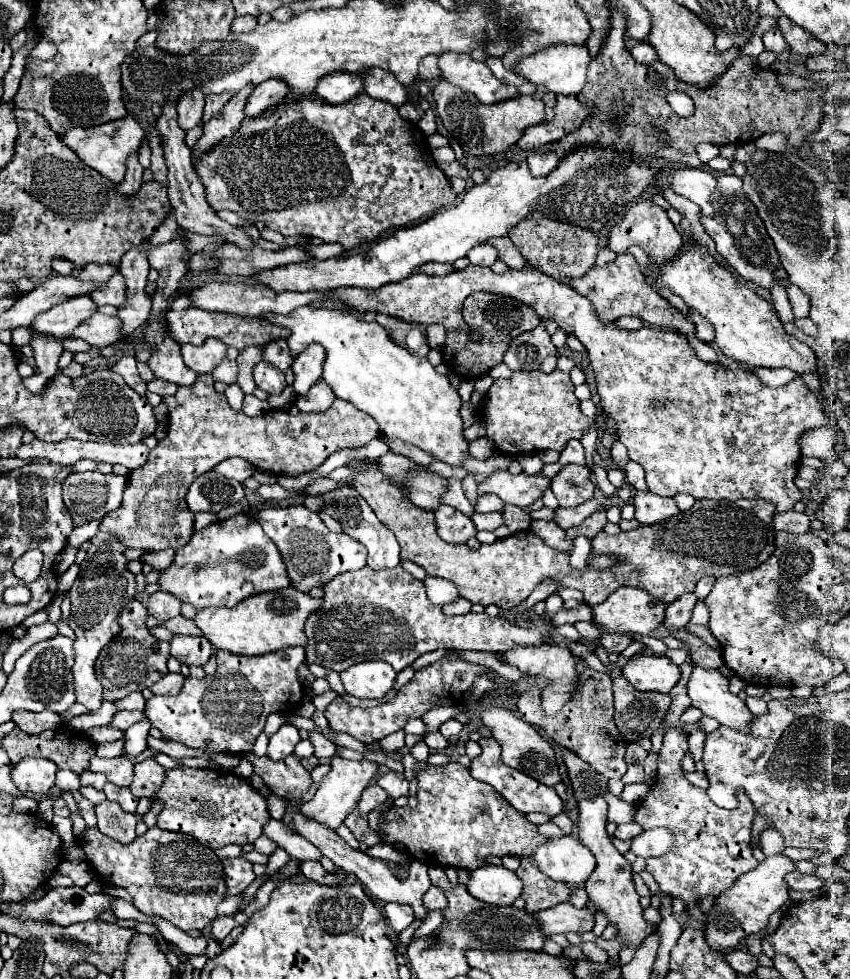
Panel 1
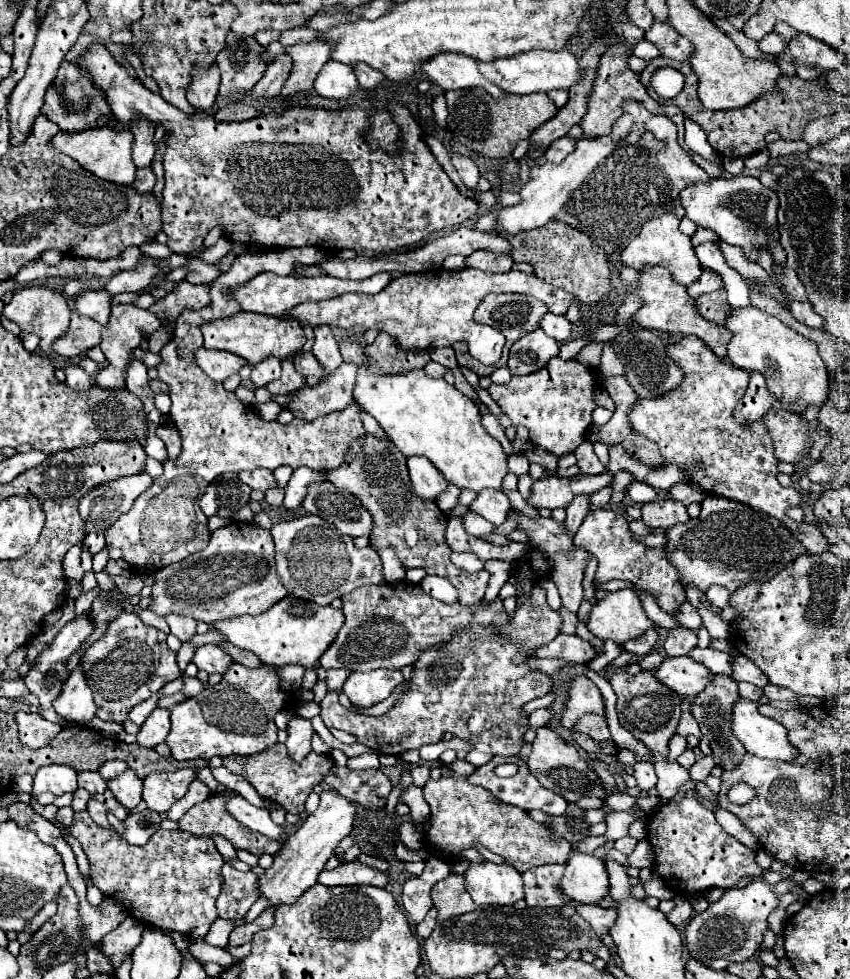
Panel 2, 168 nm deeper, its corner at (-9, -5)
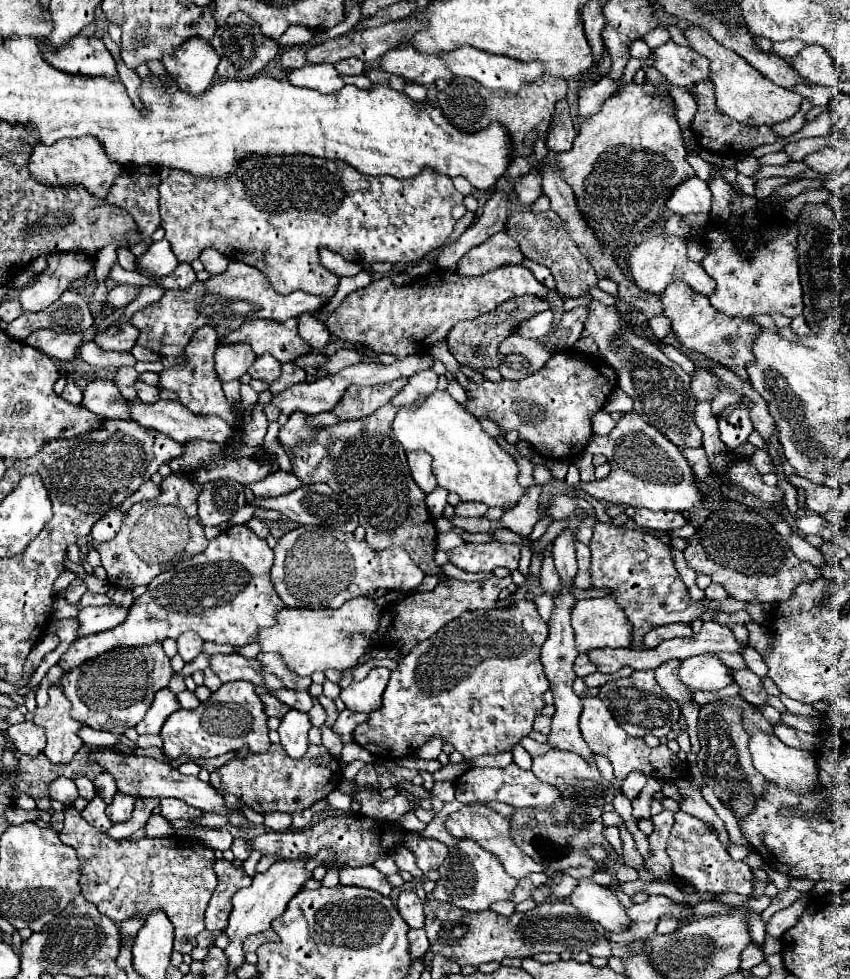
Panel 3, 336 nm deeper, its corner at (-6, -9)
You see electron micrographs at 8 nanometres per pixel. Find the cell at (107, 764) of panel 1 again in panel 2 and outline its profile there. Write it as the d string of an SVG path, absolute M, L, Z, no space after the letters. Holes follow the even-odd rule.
M131 769L109 781L109 789L115 795L115 799L129 811L141 801L141 785L143 781Z

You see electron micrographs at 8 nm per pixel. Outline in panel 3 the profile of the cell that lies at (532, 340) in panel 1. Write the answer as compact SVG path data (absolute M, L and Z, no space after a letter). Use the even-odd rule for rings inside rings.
M510 335L500 345L498 357L500 357L498 371L502 373L502 377L510 381L518 381L542 369L546 361L552 357L552 351L550 347L542 345L536 339L522 337L522 335Z

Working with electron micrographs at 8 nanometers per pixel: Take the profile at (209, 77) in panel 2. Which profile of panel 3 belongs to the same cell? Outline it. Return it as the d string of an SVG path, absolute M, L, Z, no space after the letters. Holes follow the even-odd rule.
M190 39L190 43L178 47L170 59L164 59L164 65L166 71L174 75L180 91L202 95L214 81L218 55L204 39Z

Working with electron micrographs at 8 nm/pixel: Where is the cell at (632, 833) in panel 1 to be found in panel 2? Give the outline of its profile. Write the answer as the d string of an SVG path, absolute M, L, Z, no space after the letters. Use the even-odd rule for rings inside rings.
M625 835L619 841L615 841L615 849L621 851L621 853L625 853L625 855L631 855L633 849L635 849L635 845L637 845L637 839L633 839L631 835Z

